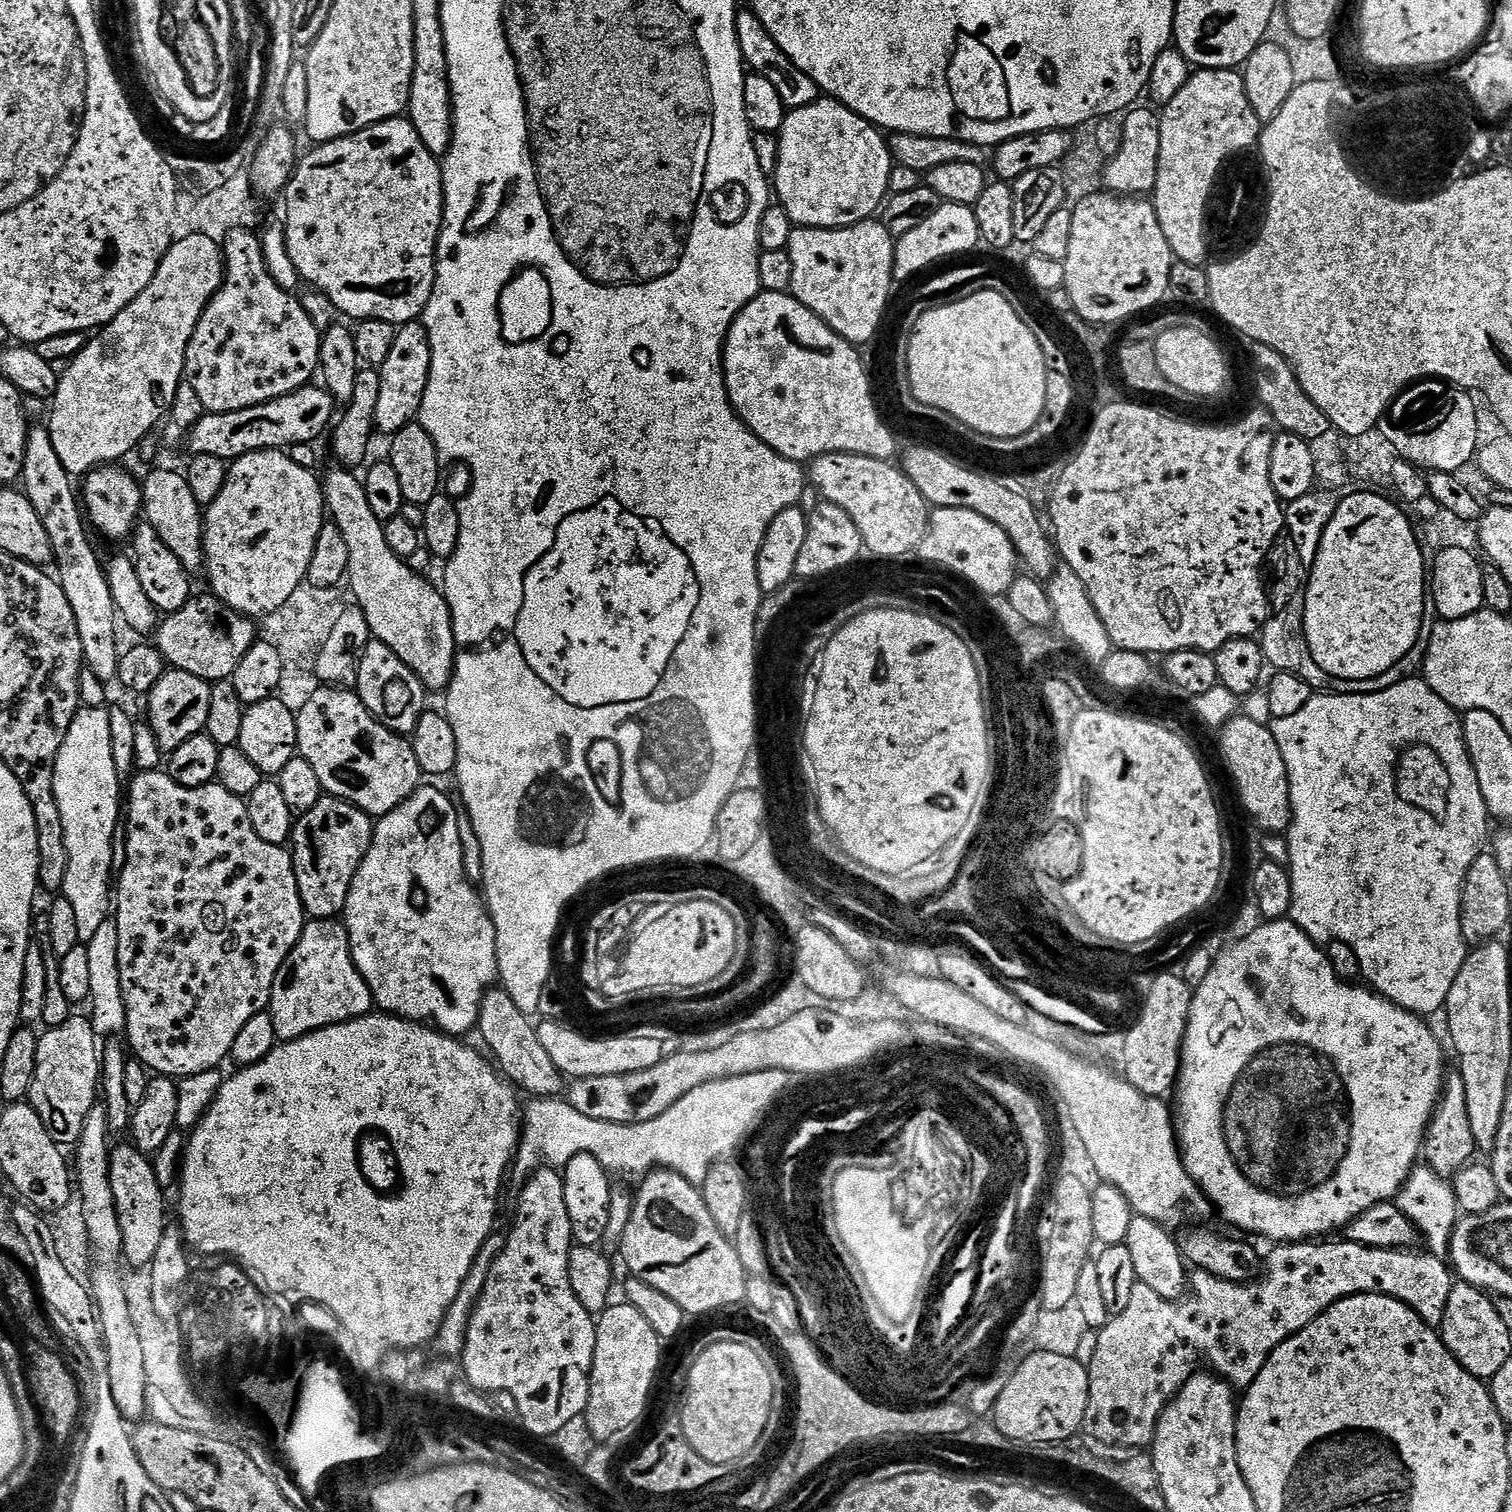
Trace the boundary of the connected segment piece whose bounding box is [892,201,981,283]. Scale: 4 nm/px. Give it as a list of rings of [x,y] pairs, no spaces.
[[[945,201],[939,210],[926,218],[917,229],[897,237],[893,279],[900,283],[920,273],[928,266],[941,263],[944,258],[964,254],[981,243],[975,209],[971,205]]]

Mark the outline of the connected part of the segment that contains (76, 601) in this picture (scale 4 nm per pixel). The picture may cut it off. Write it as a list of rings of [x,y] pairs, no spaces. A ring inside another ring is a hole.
[[[29,427],[22,491],[34,506],[34,510],[38,510],[46,532],[50,534],[55,561],[58,564],[60,562],[58,579],[66,598],[70,598],[70,606],[78,622],[78,634],[82,638],[87,671],[92,671],[102,683],[108,684],[117,679],[122,655],[122,648],[116,645],[118,613],[105,565],[102,560],[100,564],[100,556],[88,537],[90,528],[82,511],[77,485],[75,488],[72,484],[75,484],[74,478],[66,470],[66,466],[62,466],[57,452],[54,451],[54,442],[50,442],[47,427]]]

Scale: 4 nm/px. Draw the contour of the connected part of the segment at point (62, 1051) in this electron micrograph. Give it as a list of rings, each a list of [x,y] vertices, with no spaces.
[[[80,1014],[71,1016],[66,1022],[62,1022],[62,1026],[48,1028],[45,1033],[40,1036],[38,1042],[38,1062],[34,1070],[32,1089],[28,1092],[28,1100],[32,1108],[38,1110],[38,1118],[42,1118],[46,1130],[50,1130],[57,1144],[76,1146],[80,1143],[80,1135],[86,1126],[90,1110],[98,1104],[98,1093],[101,1091],[102,1048],[100,1044],[96,1045],[98,1037],[91,1019],[84,1017],[83,1020]]]

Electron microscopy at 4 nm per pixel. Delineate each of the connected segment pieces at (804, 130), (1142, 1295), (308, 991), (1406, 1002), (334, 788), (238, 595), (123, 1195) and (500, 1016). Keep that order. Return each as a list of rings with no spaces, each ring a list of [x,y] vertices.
[[[821,98],[787,113],[778,133],[780,160],[774,192],[793,225],[849,228],[873,219],[890,192],[893,158],[885,133],[835,98]]]
[[[1288,1242],[1283,1246],[1276,1246],[1272,1252],[1272,1257],[1266,1260],[1266,1276],[1268,1272],[1268,1280],[1265,1278],[1257,1279],[1255,1282],[1247,1284],[1239,1284],[1233,1280],[1224,1280],[1220,1276],[1216,1276],[1212,1272],[1193,1271],[1190,1276],[1190,1294],[1185,1295],[1179,1300],[1167,1300],[1154,1290],[1150,1290],[1150,1286],[1136,1283],[1134,1286],[1134,1295],[1130,1297],[1130,1306],[1126,1306],[1126,1310],[1122,1310],[1122,1314],[1111,1317],[1111,1320],[1103,1329],[1098,1332],[1095,1337],[1096,1353],[1092,1356],[1092,1361],[1087,1361],[1088,1381],[1090,1382],[1090,1398],[1088,1399],[1088,1415],[1089,1421],[1100,1419],[1104,1420],[1104,1424],[1108,1427],[1108,1432],[1116,1440],[1121,1440],[1124,1444],[1129,1444],[1130,1449],[1140,1450],[1145,1446],[1151,1445],[1153,1436],[1156,1433],[1156,1424],[1159,1422],[1164,1409],[1172,1403],[1176,1395],[1179,1394],[1180,1388],[1184,1383],[1194,1375],[1197,1371],[1196,1363],[1199,1362],[1200,1356],[1208,1355],[1208,1360],[1213,1364],[1215,1375],[1223,1378],[1227,1383],[1235,1386],[1237,1389],[1246,1390],[1254,1382],[1254,1378],[1258,1378],[1258,1374],[1262,1374],[1262,1366],[1266,1366],[1266,1362],[1270,1358],[1270,1354],[1274,1354],[1274,1350],[1278,1346],[1282,1346],[1282,1342],[1286,1342],[1294,1334],[1298,1334],[1306,1326],[1310,1326],[1310,1322],[1314,1322],[1314,1318],[1318,1318],[1330,1306],[1334,1306],[1334,1302],[1338,1302],[1342,1298],[1350,1298],[1357,1296],[1360,1292],[1377,1292],[1383,1296],[1393,1296],[1403,1302],[1409,1304],[1414,1311],[1425,1320],[1426,1323],[1438,1326],[1444,1321],[1444,1315],[1448,1309],[1450,1302],[1450,1290],[1454,1283],[1454,1272],[1451,1267],[1441,1257],[1438,1257],[1429,1250],[1423,1252],[1412,1252],[1411,1247],[1407,1248],[1371,1248],[1365,1244],[1354,1244],[1351,1242],[1343,1242],[1344,1244],[1324,1244],[1328,1242]]]
[[[336,918],[309,919],[284,968],[274,978],[270,1013],[277,1041],[297,1040],[326,1026],[366,1016],[373,1008],[372,991],[356,968],[343,923]]]
[[[1423,678],[1402,680],[1398,682],[1397,685],[1390,686],[1389,689],[1382,689],[1380,692],[1342,693],[1333,690],[1324,690],[1320,693],[1312,695],[1310,702],[1306,702],[1306,706],[1302,706],[1302,710],[1298,710],[1298,714],[1290,714],[1290,718],[1272,720],[1270,724],[1271,730],[1278,740],[1278,745],[1281,747],[1286,766],[1288,767],[1290,800],[1292,802],[1292,822],[1286,831],[1288,845],[1290,846],[1290,854],[1286,862],[1290,867],[1290,875],[1292,878],[1292,911],[1290,913],[1290,918],[1295,924],[1299,925],[1312,940],[1316,941],[1316,943],[1321,946],[1328,946],[1333,942],[1339,942],[1341,945],[1351,947],[1354,952],[1358,954],[1358,962],[1360,963],[1360,971],[1363,979],[1368,979],[1369,981],[1365,981],[1367,981],[1373,989],[1376,989],[1381,995],[1385,995],[1387,998],[1392,999],[1396,1004],[1403,1005],[1408,1012],[1429,1014],[1428,1012],[1436,1012],[1439,1008],[1441,1011],[1441,1009],[1445,1007],[1451,987],[1454,986],[1455,979],[1458,978],[1459,971],[1462,970],[1462,966],[1470,953],[1470,945],[1464,938],[1462,918],[1460,917],[1462,898],[1464,897],[1464,879],[1470,870],[1470,866],[1474,862],[1474,858],[1478,858],[1482,849],[1485,847],[1484,839],[1487,838],[1488,840],[1490,836],[1490,832],[1488,834],[1490,815],[1487,803],[1483,798],[1482,790],[1479,789],[1478,774],[1476,773],[1475,766],[1472,764],[1471,754],[1468,752],[1467,743],[1464,741],[1461,717],[1458,715],[1457,709],[1453,708],[1451,704],[1447,704],[1447,702],[1431,688],[1427,680]]]
[[[321,686],[314,690],[306,706],[302,706],[302,710],[296,713],[296,725],[299,755],[310,762],[310,766],[314,766],[314,774],[318,774],[321,789],[329,796],[357,804],[373,818],[394,810],[421,787],[422,773],[411,743],[401,733],[390,731],[374,714],[370,714],[359,694],[347,687]]]
[[[287,451],[251,452],[231,461],[222,494],[218,494],[218,498],[214,498],[214,502],[207,505],[204,512],[204,559],[206,561],[208,580],[212,583],[211,595],[217,596],[223,604],[233,608],[236,612],[243,612],[244,615],[253,618],[266,618],[271,612],[278,610],[278,606],[285,604],[290,599],[290,594],[294,594],[294,590],[298,590],[300,584],[307,581],[310,560],[314,558],[314,546],[318,542],[318,534],[322,530],[324,523],[326,523],[326,505],[321,477],[315,471],[304,469],[294,462]]]
[[[135,1147],[116,1148],[110,1152],[111,1179],[118,1210],[118,1226],[122,1226],[123,1259],[134,1269],[147,1269],[162,1243],[166,1225],[164,1192],[160,1180],[145,1153]]]
[[[503,988],[489,989],[480,1008],[478,1032],[484,1035],[486,1043],[492,1047],[491,1055],[501,1072],[519,1089],[524,1088],[532,1098],[556,1098],[565,1091],[566,1077],[554,1066],[550,1054],[538,1042],[537,1025],[522,1010],[518,1010],[514,1000]]]

